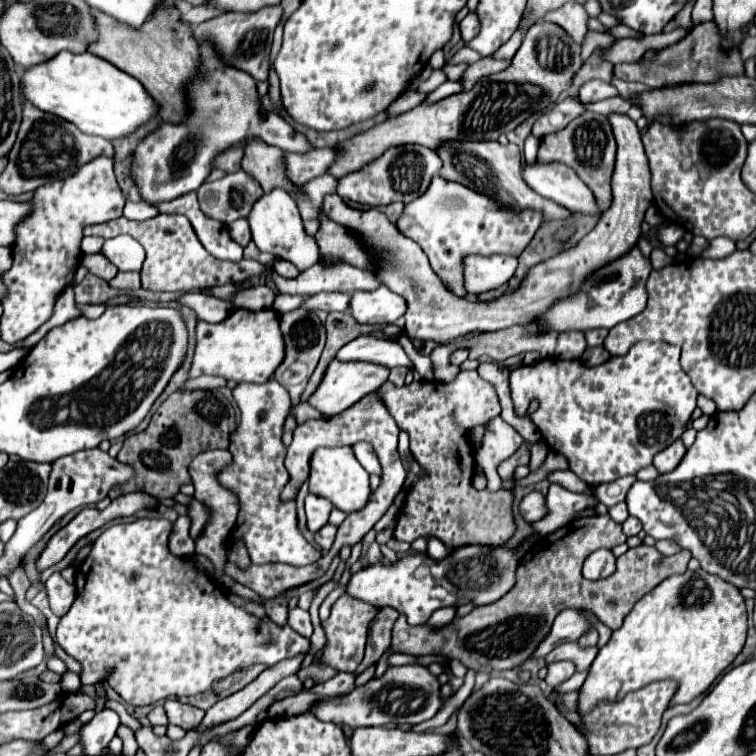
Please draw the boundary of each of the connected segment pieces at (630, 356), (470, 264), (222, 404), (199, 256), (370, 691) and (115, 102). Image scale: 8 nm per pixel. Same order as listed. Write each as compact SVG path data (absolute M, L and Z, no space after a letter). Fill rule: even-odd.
M637 342L635 346L631 346L631 350L623 356L611 356L607 362L599 364L599 366L585 366L579 360L559 360L559 358L547 358L541 360L533 366L519 366L517 370L511 372L511 398L515 404L515 412L519 416L525 416L529 404L533 400L539 402L539 408L531 414L531 420L537 424L537 428L541 430L543 440L547 442L547 446L553 452L559 452L567 458L569 462L569 470L575 472L589 488L597 488L599 484L605 482L613 482L621 476L629 476L629 474L637 474L641 468L649 466L653 462L653 456L661 450L665 450L669 444L673 444L677 438L681 438L681 434L685 432L685 426L691 422L691 414L695 410L695 402L697 402L697 392L693 390L693 384L689 380L689 376L683 372L681 364L679 364L679 348L667 342Z
M467 256L465 264L465 288L469 294L477 296L487 290L495 290L501 284L509 282L509 278L517 270L515 256Z
M181 390L171 394L153 414L145 432L125 438L117 460L131 466L135 470L135 478L125 482L125 486L115 486L109 496L115 498L125 492L145 492L151 496L173 498L181 484L191 482L191 460L205 450L227 448L227 440L233 430L235 410L219 390Z
M159 214L157 218L135 222L127 220L125 216L89 226L89 236L101 236L101 238L115 238L119 234L133 236L143 248L145 248L145 264L141 268L141 288L153 290L153 292L195 292L203 290L207 286L221 286L227 282L241 282L247 278L253 278L265 270L263 264L255 260L241 260L241 262L225 262L211 258L207 250L203 250L201 242L195 238L195 232L185 216L167 216Z
M391 666L381 678L369 680L365 686L355 688L341 698L323 698L311 712L325 722L347 724L351 728L359 726L385 726L385 724L419 724L429 720L441 708L439 680L425 666Z
M61 52L39 66L31 66L23 72L21 86L23 98L35 108L65 118L85 134L107 140L117 140L135 132L159 112L159 106L151 100L139 80L127 72L119 72L119 68L89 52Z

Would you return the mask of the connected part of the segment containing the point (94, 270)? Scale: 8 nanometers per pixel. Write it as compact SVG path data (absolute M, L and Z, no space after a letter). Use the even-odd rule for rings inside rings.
M91 254L91 256L83 256L81 266L85 266L93 276L99 276L103 280L111 280L117 276L117 266L113 266L111 262L107 262L107 258L103 258L103 254Z

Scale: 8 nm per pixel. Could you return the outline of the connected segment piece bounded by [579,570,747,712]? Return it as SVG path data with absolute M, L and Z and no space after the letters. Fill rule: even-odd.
M687 570L685 574L675 574L667 578L663 584L659 584L655 590L645 594L631 614L625 618L623 626L611 634L611 640L601 648L595 662L591 664L589 676L585 684L581 686L579 696L579 710L587 712L595 706L599 700L619 700L627 692L639 690L655 680L673 678L679 688L671 700L673 704L685 704L691 702L695 696L705 692L715 678L735 660L735 656L741 652L747 636L747 612L745 612L745 600L739 592L739 588L731 586L729 582L721 580L715 574L707 574L705 570Z

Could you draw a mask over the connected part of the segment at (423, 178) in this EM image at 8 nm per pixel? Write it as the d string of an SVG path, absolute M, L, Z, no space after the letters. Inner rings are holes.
M403 144L385 150L379 158L375 158L375 162L363 166L361 170L339 178L337 194L341 198L349 198L353 202L367 206L385 206L391 202L409 204L427 190L429 180L435 174L439 174L439 170L441 170L441 160L435 154L435 150L429 150L419 144Z

